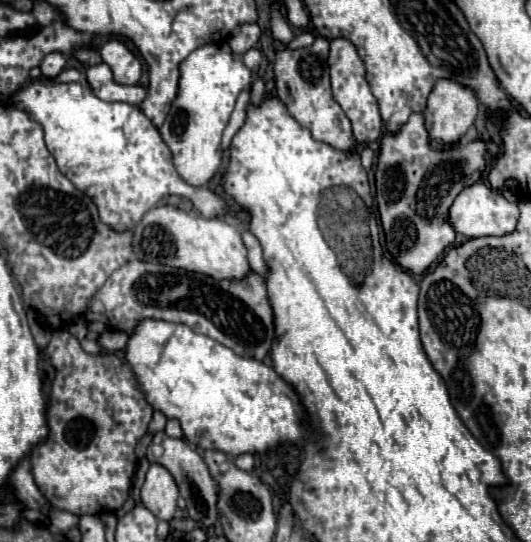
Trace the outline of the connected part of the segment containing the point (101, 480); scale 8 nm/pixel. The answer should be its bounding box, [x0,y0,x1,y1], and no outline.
[30,329,154,515]

